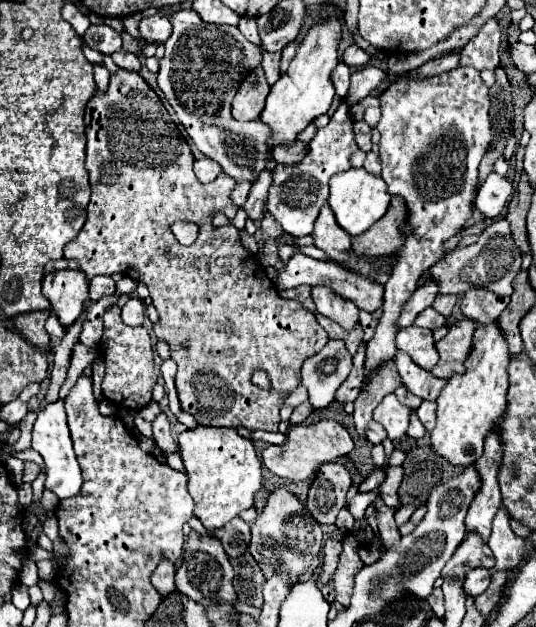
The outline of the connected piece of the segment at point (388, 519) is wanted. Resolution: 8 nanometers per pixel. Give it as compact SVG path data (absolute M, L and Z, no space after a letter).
M380 498L374 500L374 506L380 512L378 514L378 532L380 532L380 538L384 542L384 548L392 548L394 544L400 542L398 538L402 538L400 532L398 532L396 522L394 522L394 508L386 506Z

